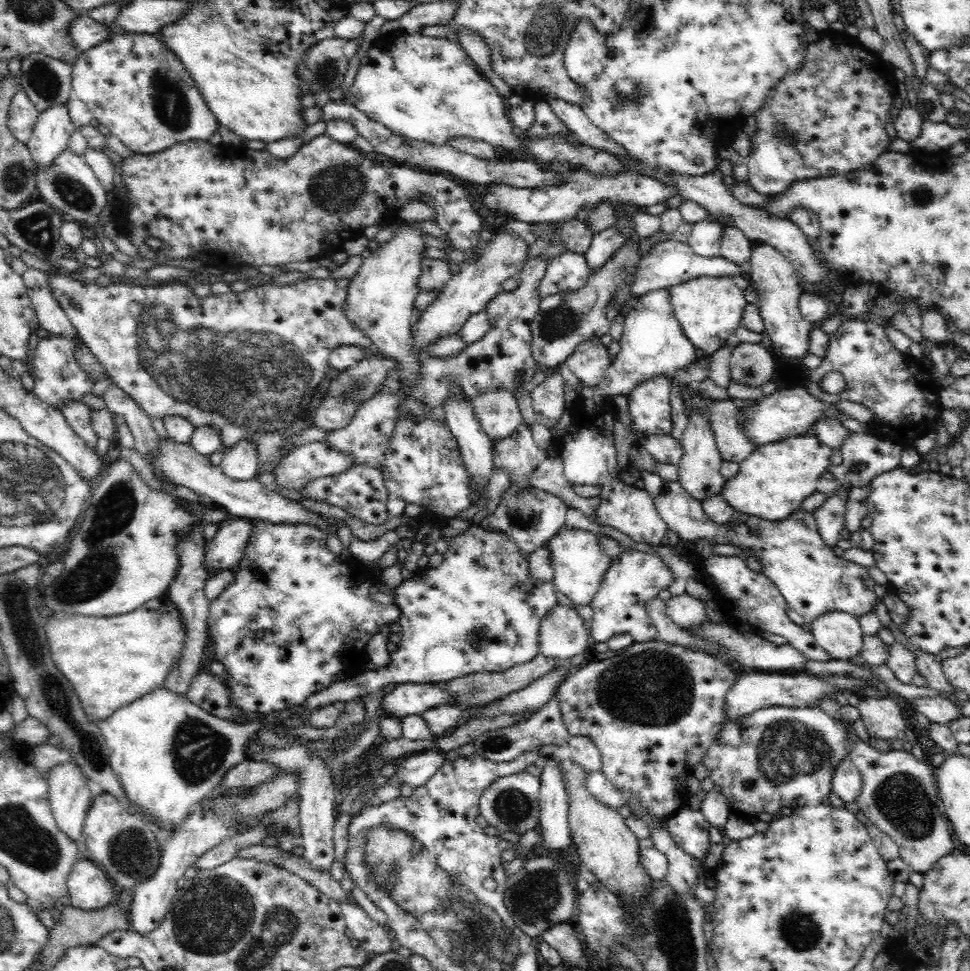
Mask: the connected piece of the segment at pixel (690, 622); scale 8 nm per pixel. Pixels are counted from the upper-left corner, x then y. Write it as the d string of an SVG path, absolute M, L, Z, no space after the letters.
M688 593L671 595L664 601L666 614L680 628L693 627L706 620L704 605L700 599L695 599Z

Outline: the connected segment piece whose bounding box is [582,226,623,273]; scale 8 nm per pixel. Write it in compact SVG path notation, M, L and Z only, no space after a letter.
M615 226L594 233L589 247L583 252L587 272L594 272L623 243Z

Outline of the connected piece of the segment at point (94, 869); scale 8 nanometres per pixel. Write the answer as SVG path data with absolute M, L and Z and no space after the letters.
M84 858L74 864L67 886L74 908L92 911L105 908L113 898L113 881L94 862Z

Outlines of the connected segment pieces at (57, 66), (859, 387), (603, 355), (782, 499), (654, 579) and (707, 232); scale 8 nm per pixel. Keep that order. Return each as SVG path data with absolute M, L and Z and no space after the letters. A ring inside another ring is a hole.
M42 52L28 54L21 60L21 74L19 85L26 93L32 106L43 111L46 107L52 107L58 103L67 102L71 94L71 65Z
M848 319L834 332L827 334L828 344L826 354L821 358L820 365L810 371L811 385L808 390L814 396L822 398L824 403L836 403L840 400L848 400L861 404L872 413L872 420L866 422L866 437L873 436L880 440L890 440L894 445L902 447L903 450L912 450L916 440L927 436L936 430L940 413L944 410L939 404L939 387L934 384L931 367L923 361L902 353L894 347L884 327L870 321ZM828 372L840 372L846 385L844 390L838 394L819 394L815 386Z
M600 337L579 342L565 358L565 364L576 379L590 388L602 380L610 363L608 347L600 341Z
M811 432L758 446L739 463L738 473L727 480L720 495L737 512L757 518L784 520L808 494L815 492L818 477L830 468L832 448L823 444Z
M625 548L624 554L611 559L604 571L598 590L590 599L592 619L587 623L591 644L606 642L611 636L622 633L629 634L634 643L646 642L656 636L656 629L648 618L645 604L651 596L658 595L664 587L668 587L672 577L668 567L659 556Z
M709 219L693 224L687 243L700 256L708 258L720 257L725 227L726 225Z

